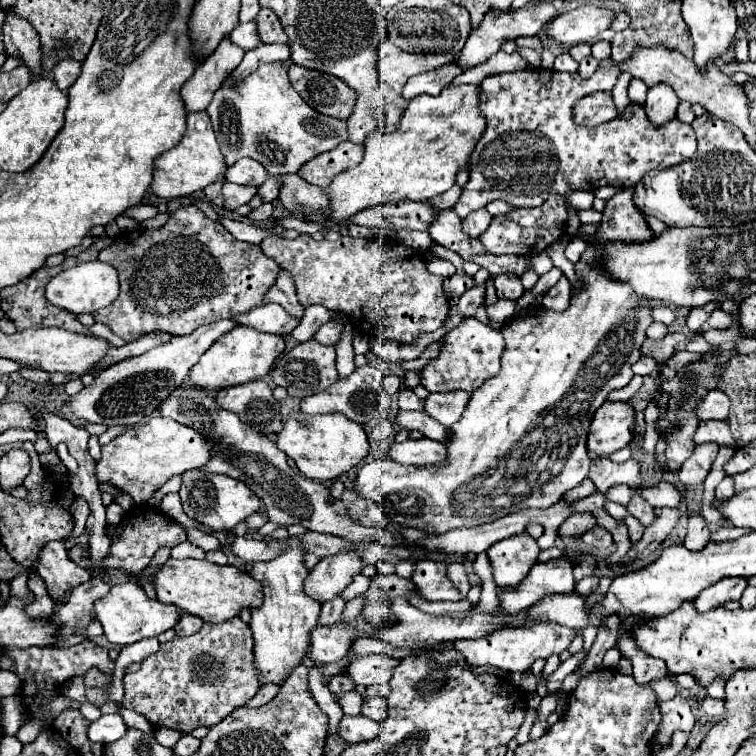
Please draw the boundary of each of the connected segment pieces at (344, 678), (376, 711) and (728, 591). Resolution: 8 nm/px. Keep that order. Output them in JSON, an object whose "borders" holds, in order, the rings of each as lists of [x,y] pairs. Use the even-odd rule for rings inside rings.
{"borders":[[[[338,673],[338,675],[332,675],[328,679],[328,689],[332,693],[344,693],[344,691],[352,691],[354,689],[354,681],[346,675],[346,673]]],[[[370,697],[362,703],[362,715],[382,723],[388,717],[388,701],[386,697]]],[[[724,577],[722,581],[704,589],[698,595],[694,605],[696,605],[698,611],[708,611],[708,609],[714,609],[714,607],[722,607],[726,601],[740,599],[746,587],[748,587],[748,581],[744,577]]]]}

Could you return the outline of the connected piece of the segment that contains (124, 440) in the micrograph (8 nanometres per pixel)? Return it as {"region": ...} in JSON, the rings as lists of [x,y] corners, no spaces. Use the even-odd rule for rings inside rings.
{"region":[[[152,417],[144,425],[132,427],[128,433],[102,447],[102,461],[96,463],[96,477],[100,483],[112,483],[120,491],[130,493],[136,503],[146,503],[170,477],[204,467],[210,455],[210,441],[196,429],[174,423],[174,419]]]}

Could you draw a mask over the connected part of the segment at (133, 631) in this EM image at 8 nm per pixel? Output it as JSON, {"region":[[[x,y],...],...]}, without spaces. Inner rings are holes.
{"region":[[[136,581],[112,585],[110,593],[106,597],[98,599],[94,609],[96,609],[98,621],[104,627],[104,635],[108,637],[108,641],[122,645],[122,647],[136,643],[144,637],[158,637],[166,629],[172,629],[180,617],[180,609],[176,605],[164,605],[164,603],[158,603],[156,599],[150,599],[144,593],[142,585]]]}

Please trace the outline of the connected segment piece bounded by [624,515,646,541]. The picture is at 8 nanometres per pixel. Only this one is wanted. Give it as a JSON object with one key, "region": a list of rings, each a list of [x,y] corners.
{"region":[[[628,515],[624,519],[624,523],[628,525],[628,535],[630,535],[630,541],[638,541],[642,537],[642,533],[646,531],[646,525],[642,525],[640,521],[636,521],[632,515]]]}

